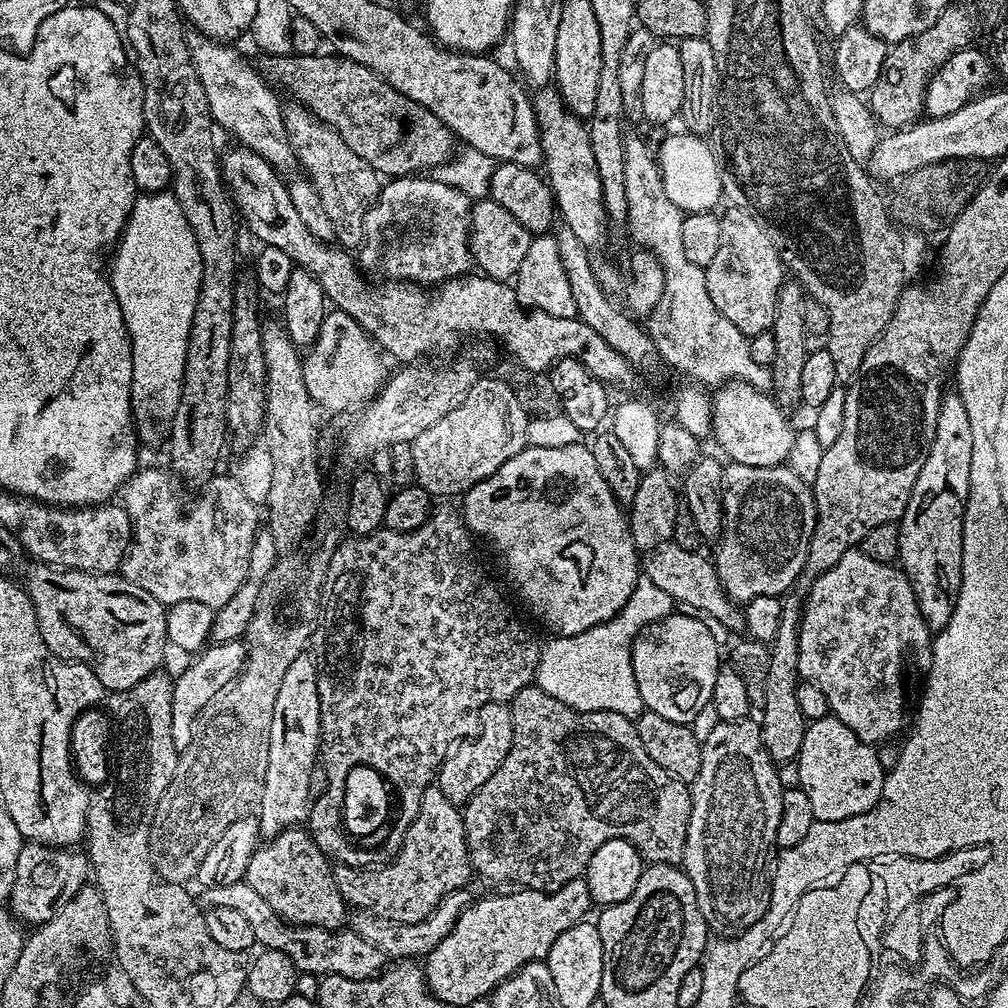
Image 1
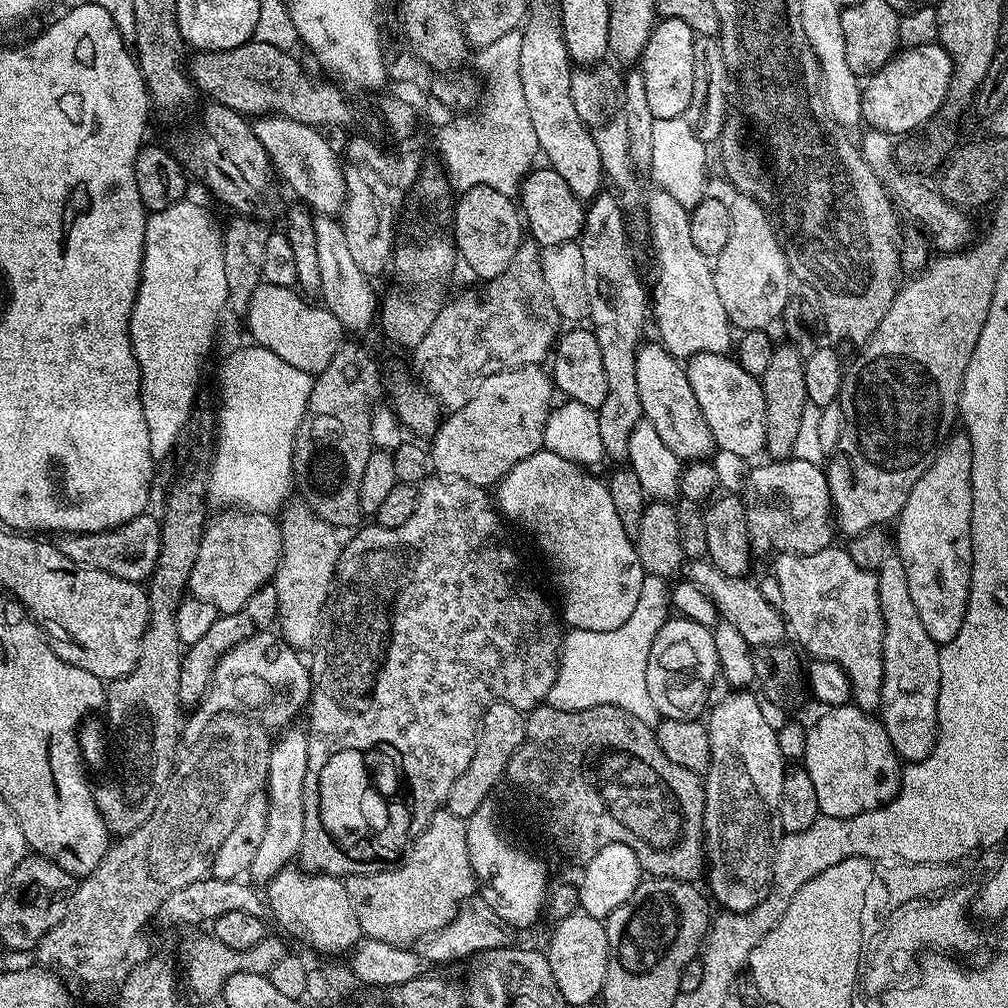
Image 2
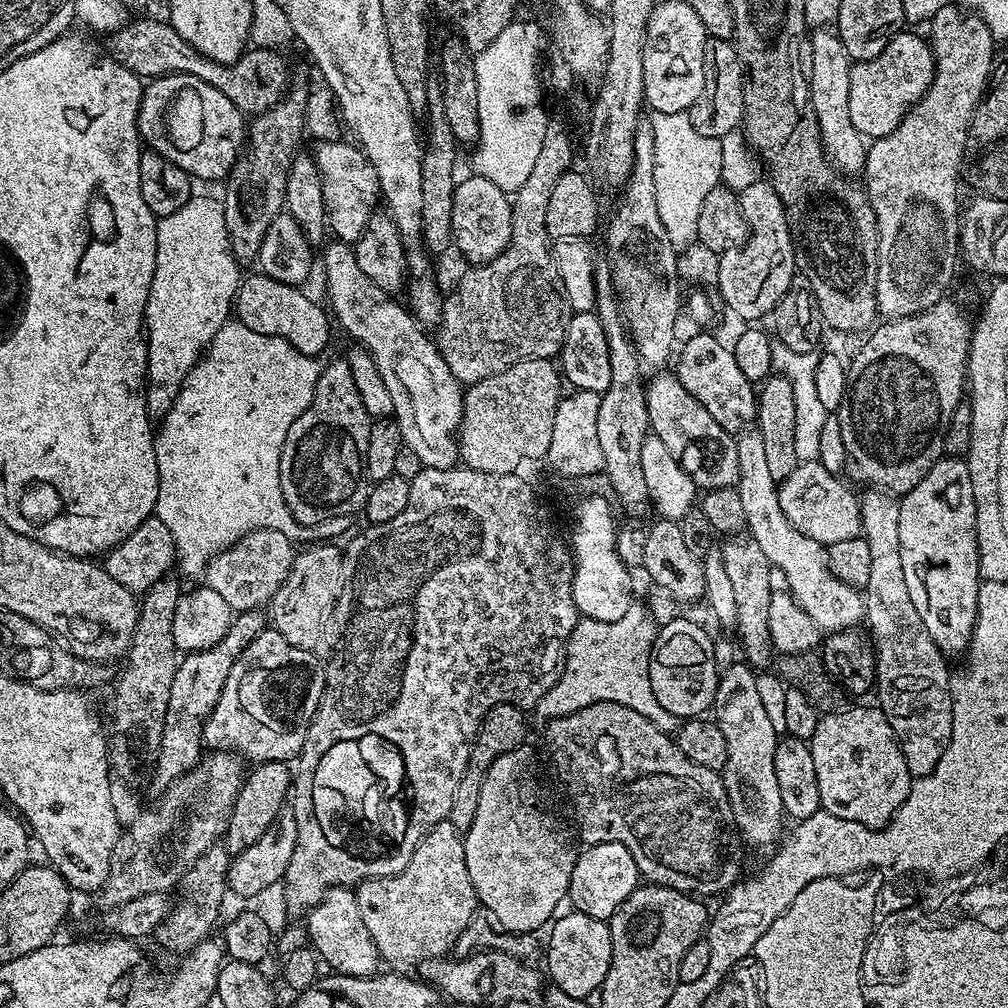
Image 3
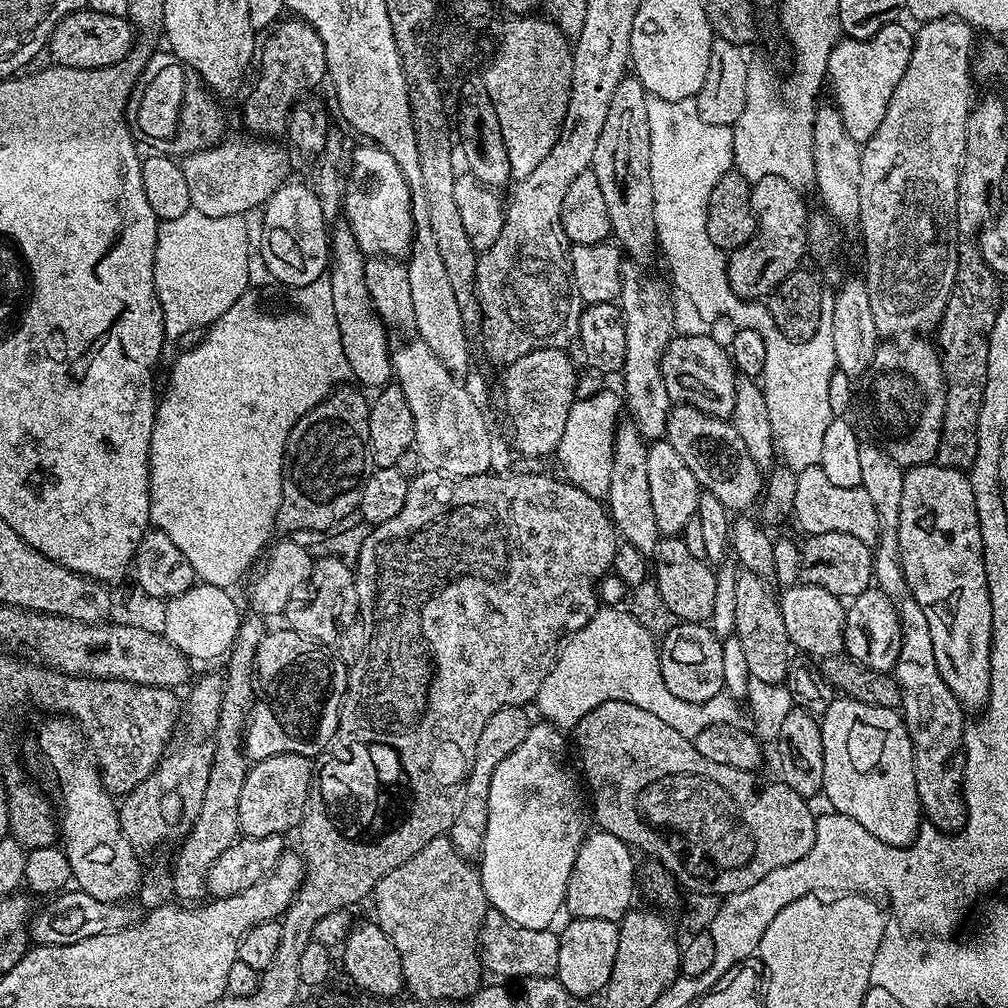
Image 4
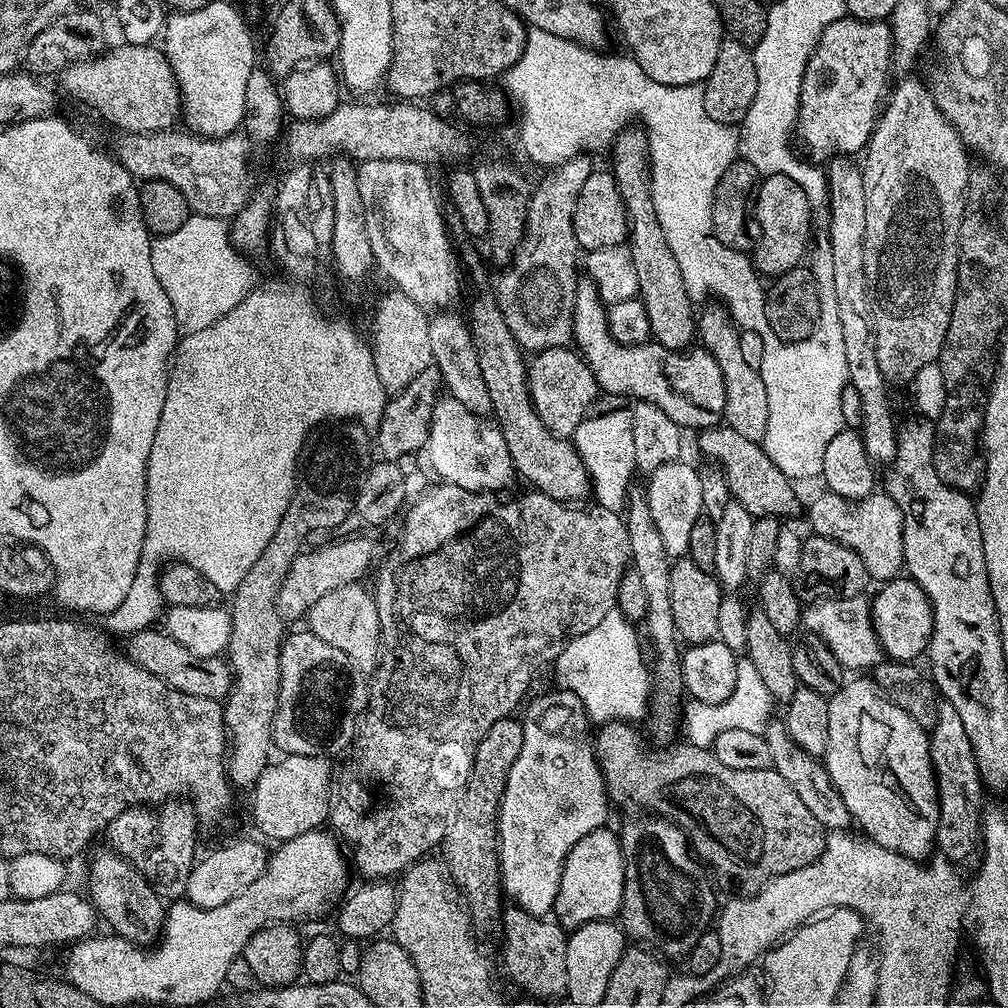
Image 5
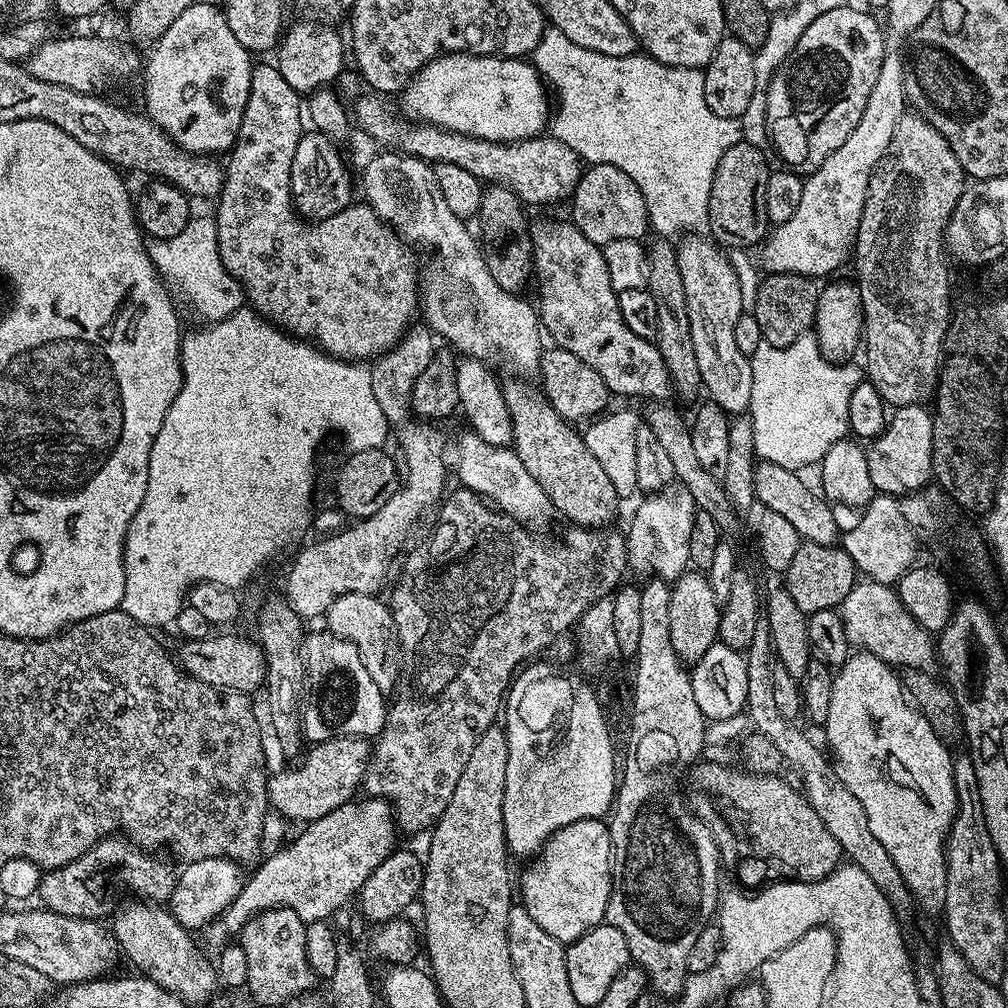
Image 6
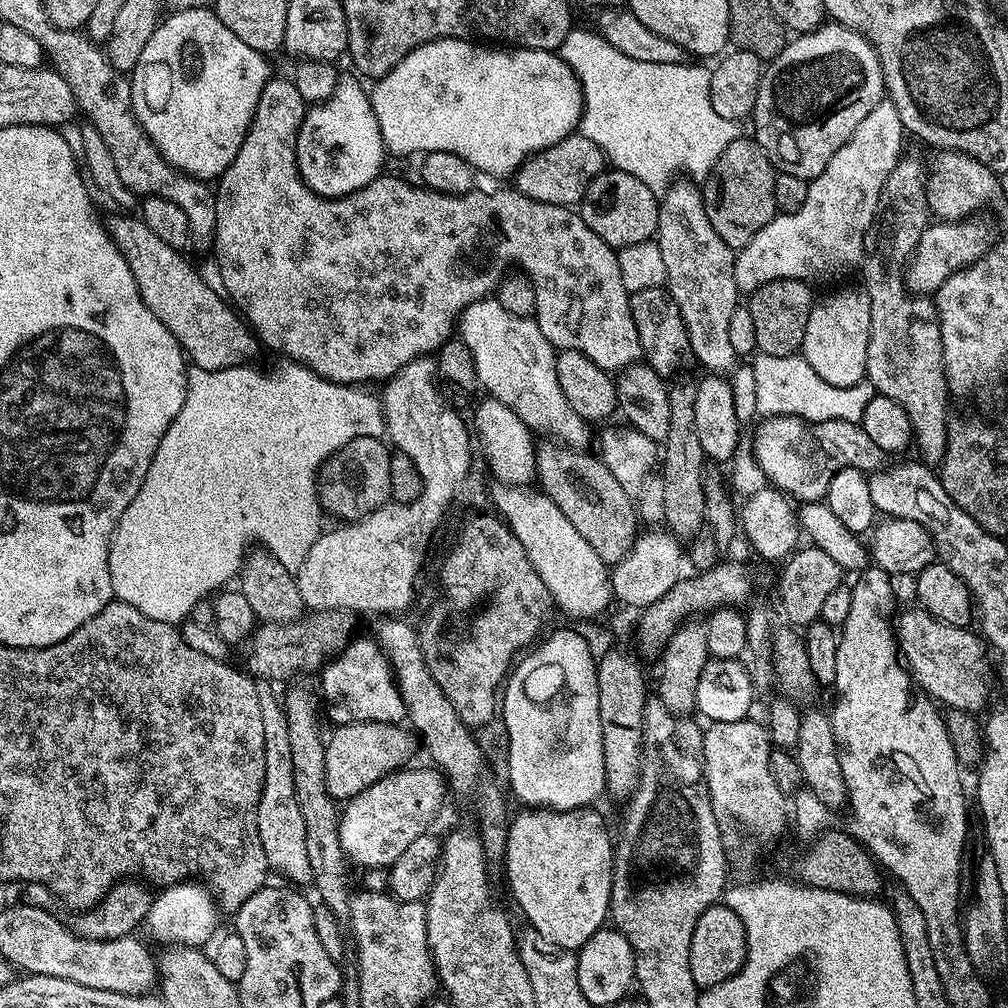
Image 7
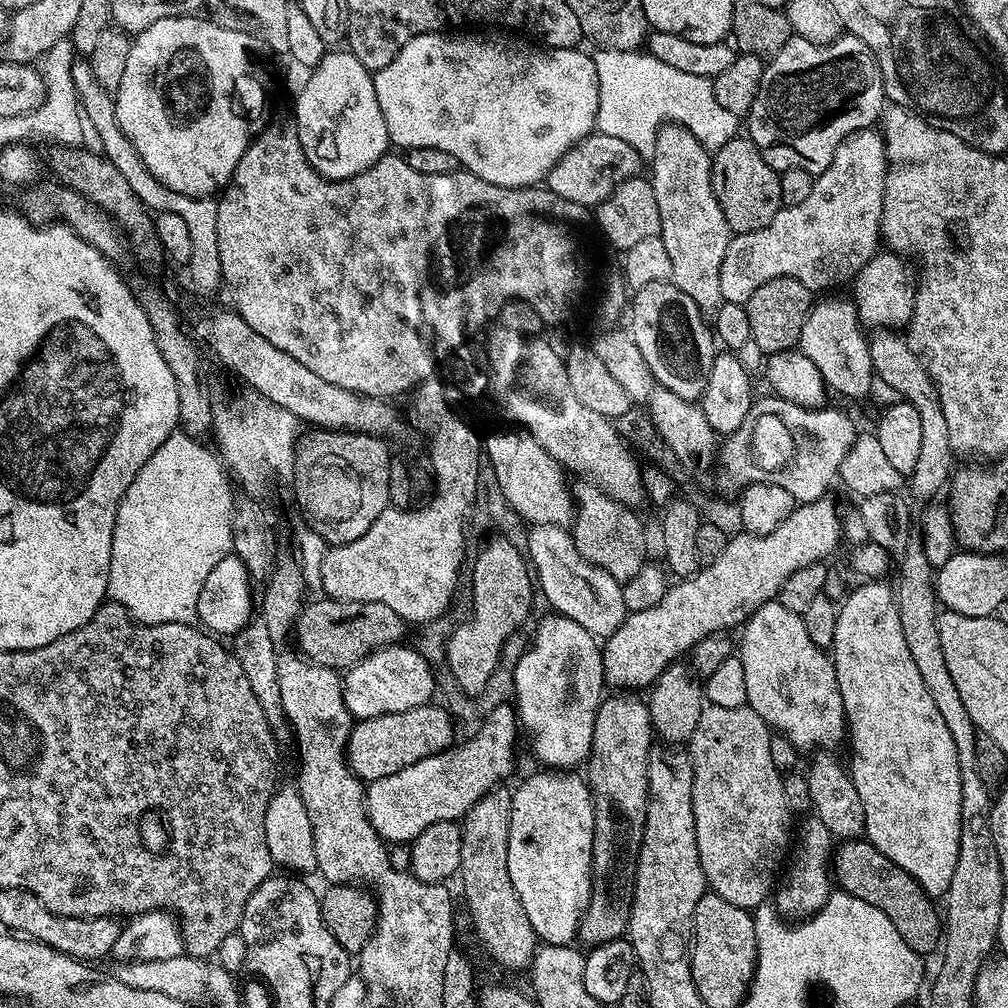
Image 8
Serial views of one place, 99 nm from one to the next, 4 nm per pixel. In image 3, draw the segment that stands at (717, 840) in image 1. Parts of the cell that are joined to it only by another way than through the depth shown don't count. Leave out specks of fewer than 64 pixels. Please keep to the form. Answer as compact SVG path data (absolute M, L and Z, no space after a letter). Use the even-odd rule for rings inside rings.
M733 662L719 673L714 701L714 719L720 725L726 738L726 762L722 769L724 789L728 795L728 808L744 835L748 844L777 843L776 835L780 832L780 820L785 819L782 806L782 794L778 794L778 774L774 774L774 750L778 734L766 714L766 706L762 706L762 698L758 694L757 673L747 663Z

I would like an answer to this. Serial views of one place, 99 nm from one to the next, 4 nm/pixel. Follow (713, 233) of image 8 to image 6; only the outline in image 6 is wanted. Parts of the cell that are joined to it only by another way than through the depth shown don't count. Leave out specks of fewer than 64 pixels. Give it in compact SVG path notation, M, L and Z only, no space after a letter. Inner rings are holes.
M700 238L681 239L681 244L677 243L675 249L682 287L686 290L686 311L695 357L698 358L701 385L706 394L708 391L707 399L723 412L744 414L751 406L753 379L750 357L738 350L738 342L734 338L734 325L746 312L742 290L738 286L731 259L711 239L696 239Z

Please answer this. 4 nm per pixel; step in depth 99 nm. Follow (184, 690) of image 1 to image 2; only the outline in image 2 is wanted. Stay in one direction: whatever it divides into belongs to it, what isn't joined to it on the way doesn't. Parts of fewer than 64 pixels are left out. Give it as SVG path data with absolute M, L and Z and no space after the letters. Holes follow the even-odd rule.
M268 630L257 632L224 655L212 676L208 693L195 705L193 712L196 713L189 718L188 725L187 720L183 725L183 735L185 732L191 738L199 737L209 720L221 714L247 714L259 721L265 729L284 730L300 711L305 711L312 694L309 665L305 657L304 660L300 657L303 655L297 649L275 635L272 637L272 634Z

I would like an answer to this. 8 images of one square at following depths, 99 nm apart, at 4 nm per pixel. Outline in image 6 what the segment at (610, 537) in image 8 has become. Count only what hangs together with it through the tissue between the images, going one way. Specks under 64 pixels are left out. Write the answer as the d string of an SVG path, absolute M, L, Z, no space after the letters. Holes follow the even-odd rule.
M508 378L500 385L500 393L510 412L511 447L522 458L522 466L542 486L553 509L577 528L603 529L616 516L618 497L614 485L601 463L587 449L583 435L562 419L550 406L543 391L534 388L527 379Z

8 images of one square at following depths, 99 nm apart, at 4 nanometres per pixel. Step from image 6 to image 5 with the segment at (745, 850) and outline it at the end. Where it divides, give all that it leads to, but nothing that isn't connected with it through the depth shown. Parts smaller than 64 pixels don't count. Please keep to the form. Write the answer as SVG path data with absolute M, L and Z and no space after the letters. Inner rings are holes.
M612 720L609 724L601 724L599 725L599 727L595 729L594 747L596 749L596 760L600 764L600 773L602 773L602 775L604 776L604 782L607 787L609 797L611 797L611 799L615 801L615 803L617 800L617 802L620 804L626 803L627 800L633 800L633 802L636 803L638 807L640 807L640 810L647 810L649 813L655 814L657 816L663 816L665 820L671 820L673 824L677 824L680 827L680 829L683 832L685 832L685 834L687 835L688 843L693 853L695 853L695 855L699 857L699 859L703 861L705 865L707 865L707 867L710 869L710 872L711 872L710 867L712 867L713 873L711 872L711 875L714 877L714 880L715 880L714 875L716 875L716 880L717 880L717 881L715 880L715 883L717 885L719 885L718 883L720 883L721 886L724 887L726 891L732 892L728 894L735 894L737 897L740 897L740 898L747 898L750 896L754 896L756 895L758 889L761 887L762 881L765 878L781 876L782 874L790 874L794 870L802 870L802 866L810 866L810 862L814 862L816 859L820 857L820 855L822 854L822 850L824 849L824 842L826 839L826 829L823 828L822 825L820 825L820 823L818 822L818 818L814 818L814 814L810 814L810 810L806 810L806 806L805 804L803 804L802 798L798 798L798 794L794 794L794 789L790 786L790 782L786 782L786 778L782 778L782 774L778 774L775 768L773 767L759 768L758 770L730 770L730 766L722 766L722 762L718 762L718 758L714 758L714 754L712 753L711 750L707 748L699 748L698 746L694 746L693 744L689 744L687 742L679 742L680 744L676 744L677 742L672 742L672 743L669 743L667 746L656 747L660 749L647 748L647 746L644 745L645 737L643 735L641 735L642 737L640 737L639 734L636 733L635 730L632 728L635 728L635 727L633 727L631 723L625 722L623 720Z

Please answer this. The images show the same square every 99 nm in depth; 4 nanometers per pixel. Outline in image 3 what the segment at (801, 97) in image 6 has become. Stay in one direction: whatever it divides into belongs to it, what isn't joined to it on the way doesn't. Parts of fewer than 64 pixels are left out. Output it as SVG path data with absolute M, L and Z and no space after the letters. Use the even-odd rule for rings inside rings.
M901 30L878 54L878 58L857 60L850 70L850 118L865 138L879 138L890 134L902 118L926 94L936 73L936 59L927 39Z

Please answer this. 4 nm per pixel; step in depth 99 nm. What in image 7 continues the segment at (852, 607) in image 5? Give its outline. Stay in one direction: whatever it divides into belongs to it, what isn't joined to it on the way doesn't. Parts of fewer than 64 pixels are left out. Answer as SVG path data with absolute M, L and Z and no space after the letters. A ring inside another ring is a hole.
M919 606L906 609L900 617L895 617L894 620L897 649L909 673L916 679L916 685L926 695L932 697L933 701L939 702L941 705L980 714L980 711L982 711L981 713L985 711L984 703L988 700L987 656L990 656L990 648L975 631L973 631L974 633L972 631L971 627L950 626L950 622L942 622L938 618L934 618L925 608Z

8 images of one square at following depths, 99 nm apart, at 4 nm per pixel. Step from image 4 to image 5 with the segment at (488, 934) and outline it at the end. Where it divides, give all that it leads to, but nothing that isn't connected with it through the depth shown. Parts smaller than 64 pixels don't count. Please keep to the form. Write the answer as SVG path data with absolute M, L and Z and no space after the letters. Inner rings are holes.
M508 906L503 909L502 921L504 920L504 968L508 976L520 988L525 988L527 995L539 998L547 1002L555 996L563 997L568 991L566 986L566 939L565 929L548 918L539 918L529 915L518 907Z

